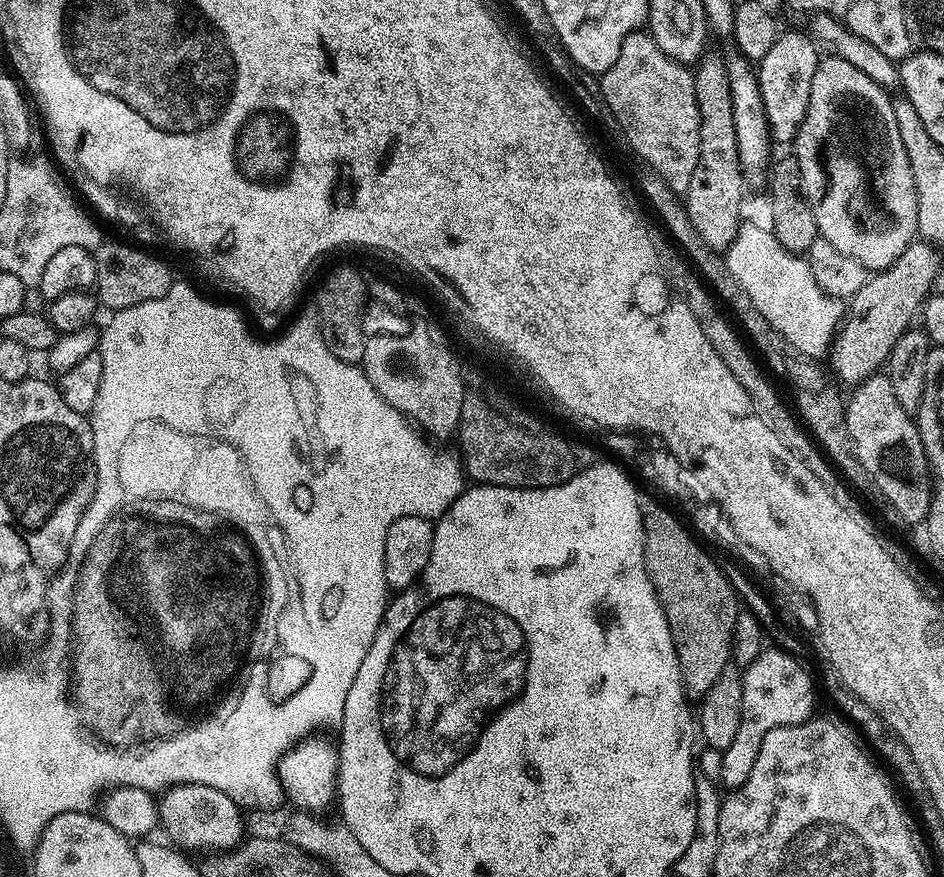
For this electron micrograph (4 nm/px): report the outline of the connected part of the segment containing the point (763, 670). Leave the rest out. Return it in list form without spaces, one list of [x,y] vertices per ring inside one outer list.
[[[765,647],[764,651],[754,658],[742,672],[742,722],[738,722],[738,735],[734,742],[722,750],[724,756],[720,760],[720,776],[718,780],[725,789],[735,790],[750,778],[750,770],[754,770],[754,761],[758,759],[758,750],[762,746],[762,738],[770,734],[770,730],[803,724],[813,719],[816,708],[816,688],[812,685],[812,676],[791,656],[780,648]]]

